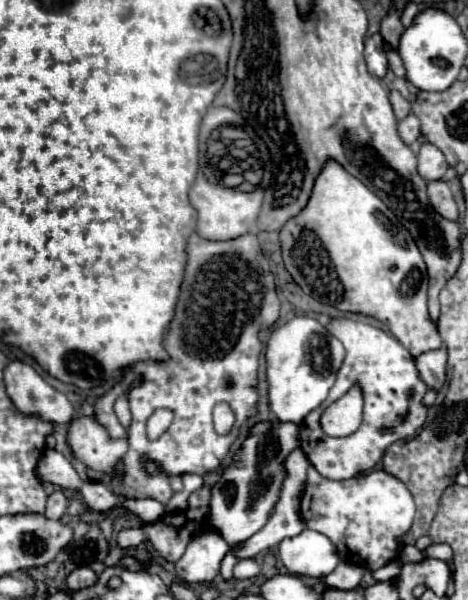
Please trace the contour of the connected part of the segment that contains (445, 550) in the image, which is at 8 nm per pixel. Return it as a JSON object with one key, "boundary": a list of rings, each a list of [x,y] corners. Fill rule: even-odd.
{"boundary":[[[434,544],[434,546],[428,546],[424,550],[424,554],[428,558],[438,558],[438,560],[444,560],[444,562],[452,562],[452,548],[448,544]]]}

